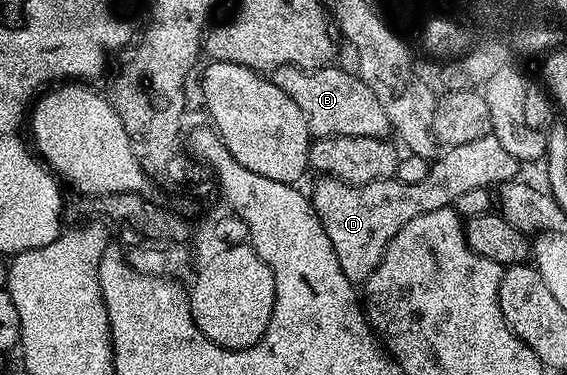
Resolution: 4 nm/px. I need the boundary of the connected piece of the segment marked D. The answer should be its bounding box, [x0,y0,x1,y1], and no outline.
[310,133,522,284]

